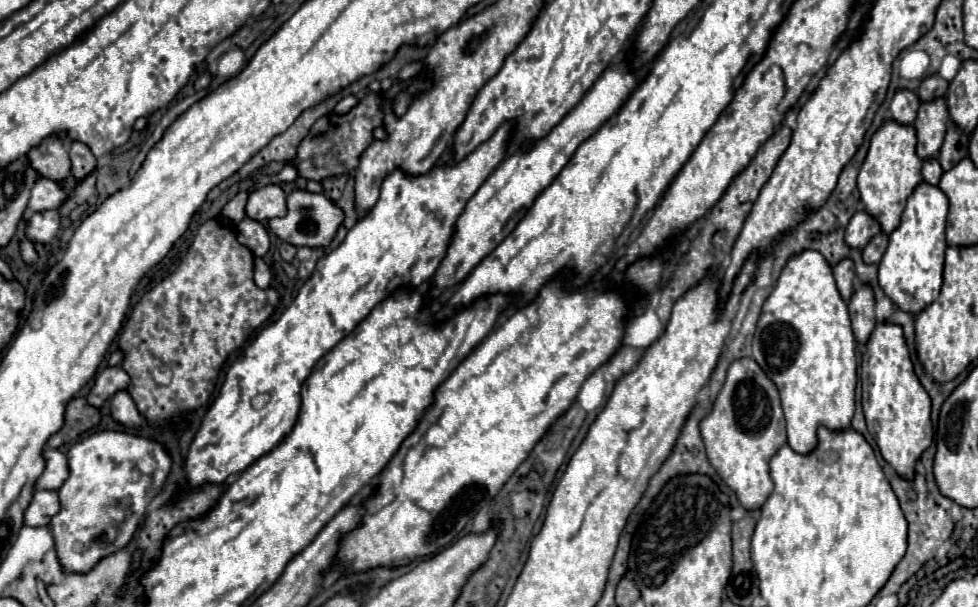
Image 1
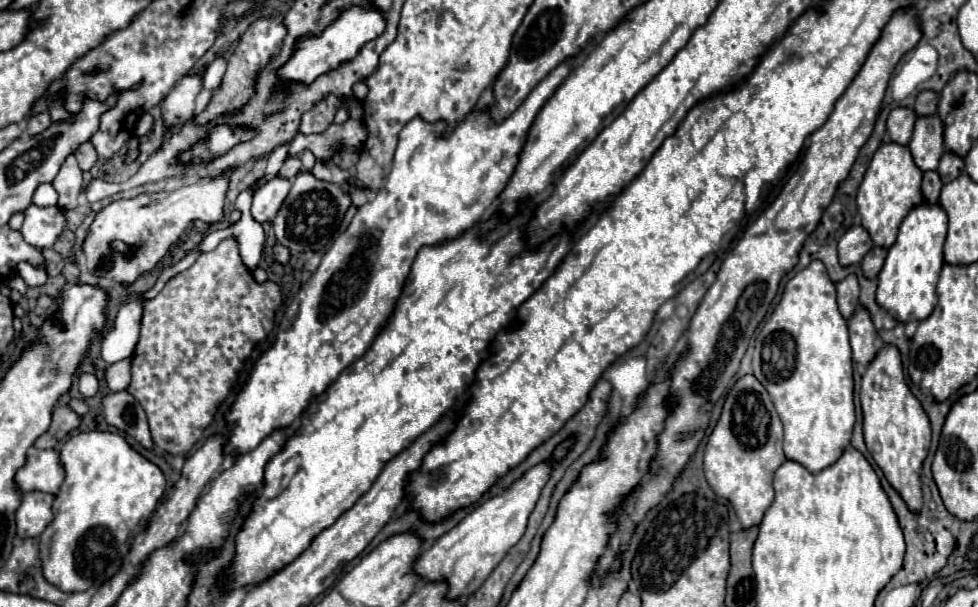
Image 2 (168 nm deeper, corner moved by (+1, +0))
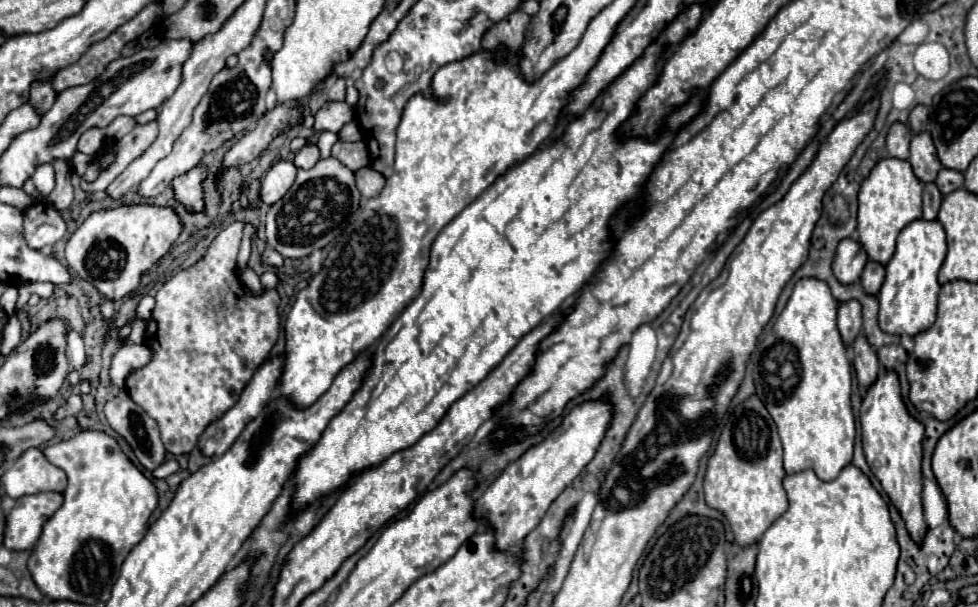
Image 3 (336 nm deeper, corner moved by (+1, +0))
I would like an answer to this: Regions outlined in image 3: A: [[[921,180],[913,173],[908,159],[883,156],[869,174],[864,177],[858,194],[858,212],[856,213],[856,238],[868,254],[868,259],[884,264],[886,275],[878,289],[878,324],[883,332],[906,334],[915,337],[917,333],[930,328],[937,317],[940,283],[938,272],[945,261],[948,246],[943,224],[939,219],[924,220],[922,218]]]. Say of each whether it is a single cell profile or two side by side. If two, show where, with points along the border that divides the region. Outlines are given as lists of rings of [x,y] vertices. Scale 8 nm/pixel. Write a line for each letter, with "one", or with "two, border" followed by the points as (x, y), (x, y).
A: two, border (921, 218), (912, 219), (900, 230), (895, 240), (893, 253), (885, 265)

